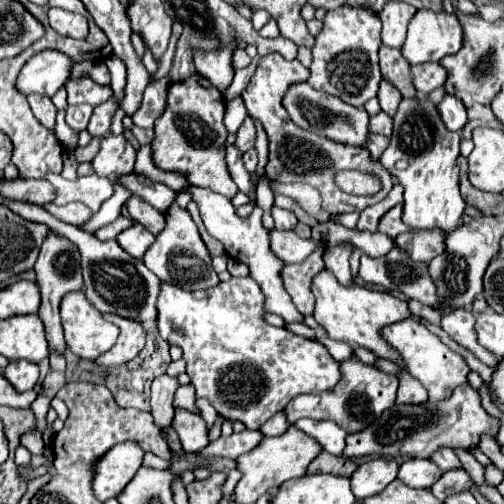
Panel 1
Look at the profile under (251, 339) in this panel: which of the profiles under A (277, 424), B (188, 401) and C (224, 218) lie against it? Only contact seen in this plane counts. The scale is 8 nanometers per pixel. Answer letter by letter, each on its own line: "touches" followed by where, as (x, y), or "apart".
A: touches (271, 416)
B: touches (194, 390)
C: touches (260, 290)

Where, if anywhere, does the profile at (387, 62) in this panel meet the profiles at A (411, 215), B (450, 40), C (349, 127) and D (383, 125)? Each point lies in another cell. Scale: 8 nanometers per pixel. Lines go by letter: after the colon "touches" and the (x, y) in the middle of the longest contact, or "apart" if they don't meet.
A: touches (410, 98)
B: touches (405, 58)
C: apart
D: apart

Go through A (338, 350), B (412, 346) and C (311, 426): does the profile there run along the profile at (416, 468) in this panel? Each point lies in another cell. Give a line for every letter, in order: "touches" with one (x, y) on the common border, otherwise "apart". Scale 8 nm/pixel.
A: apart
B: apart
C: apart

